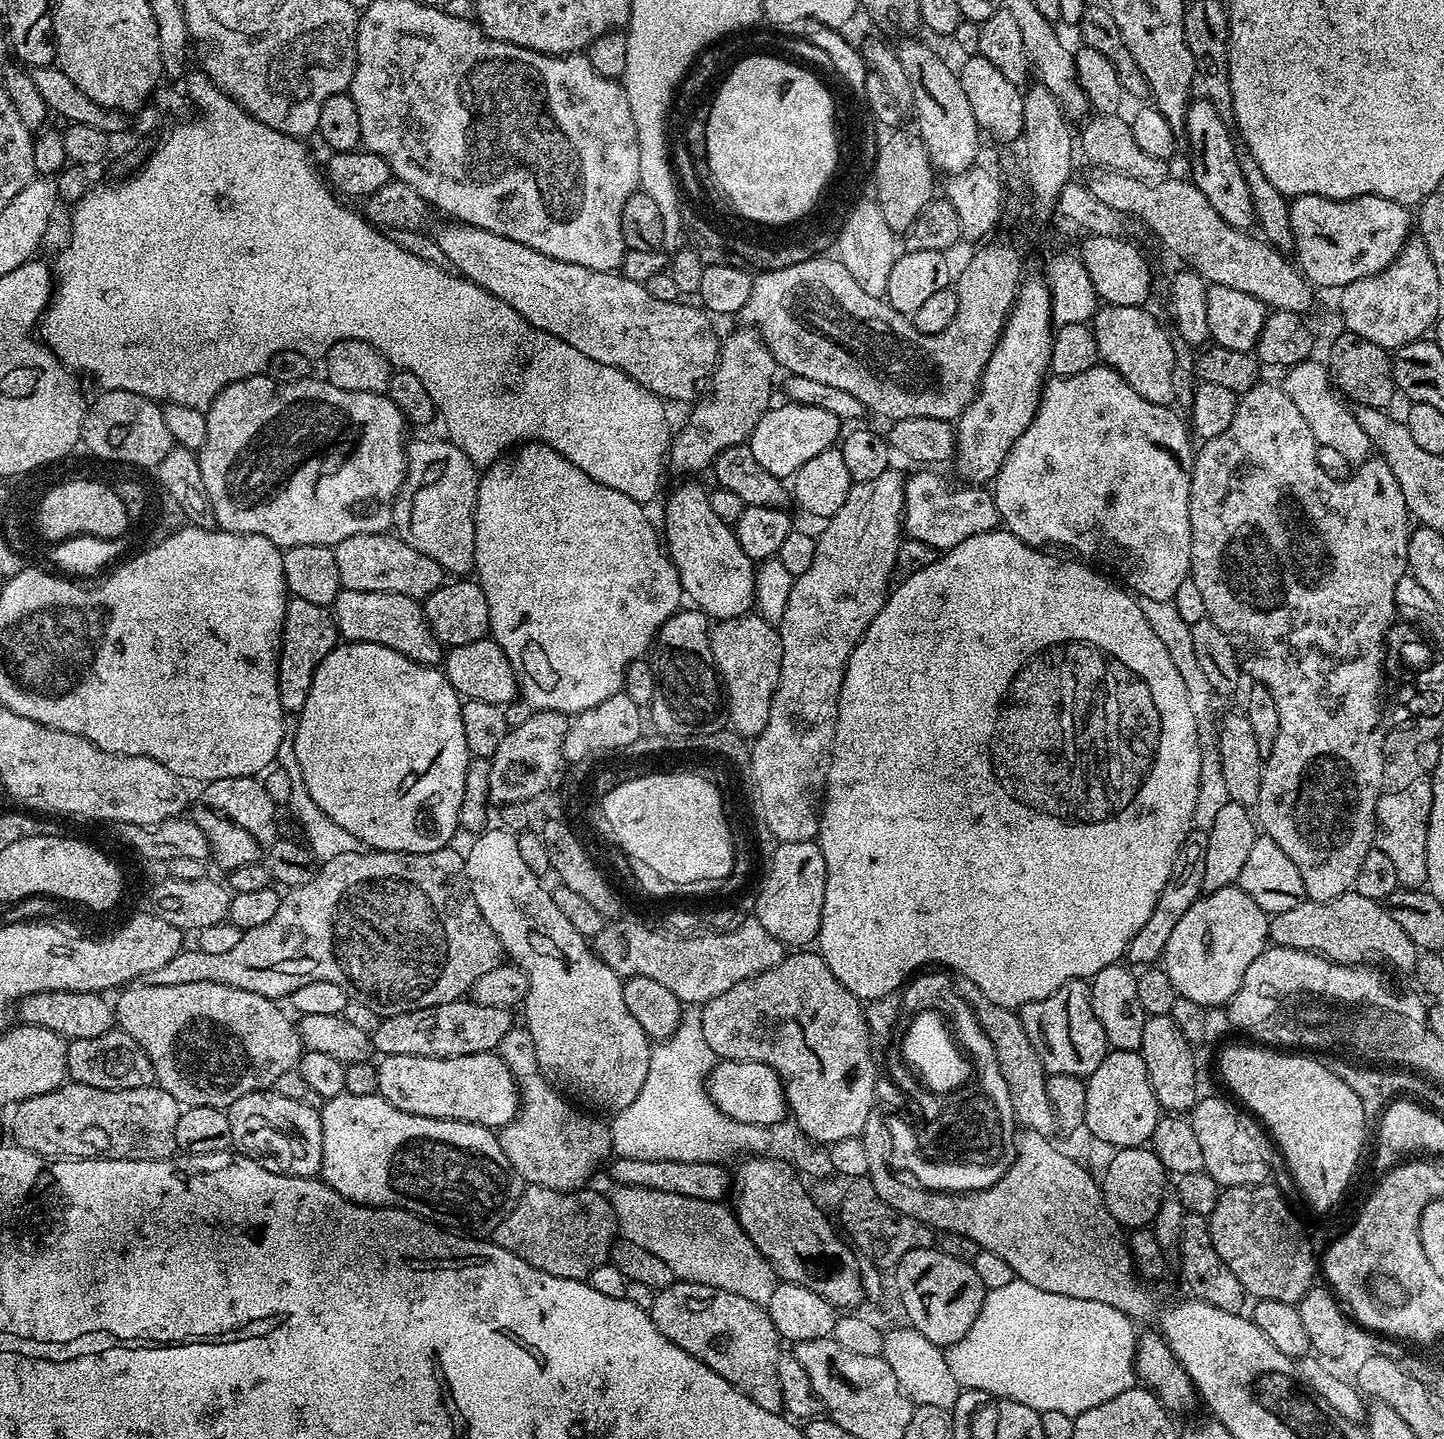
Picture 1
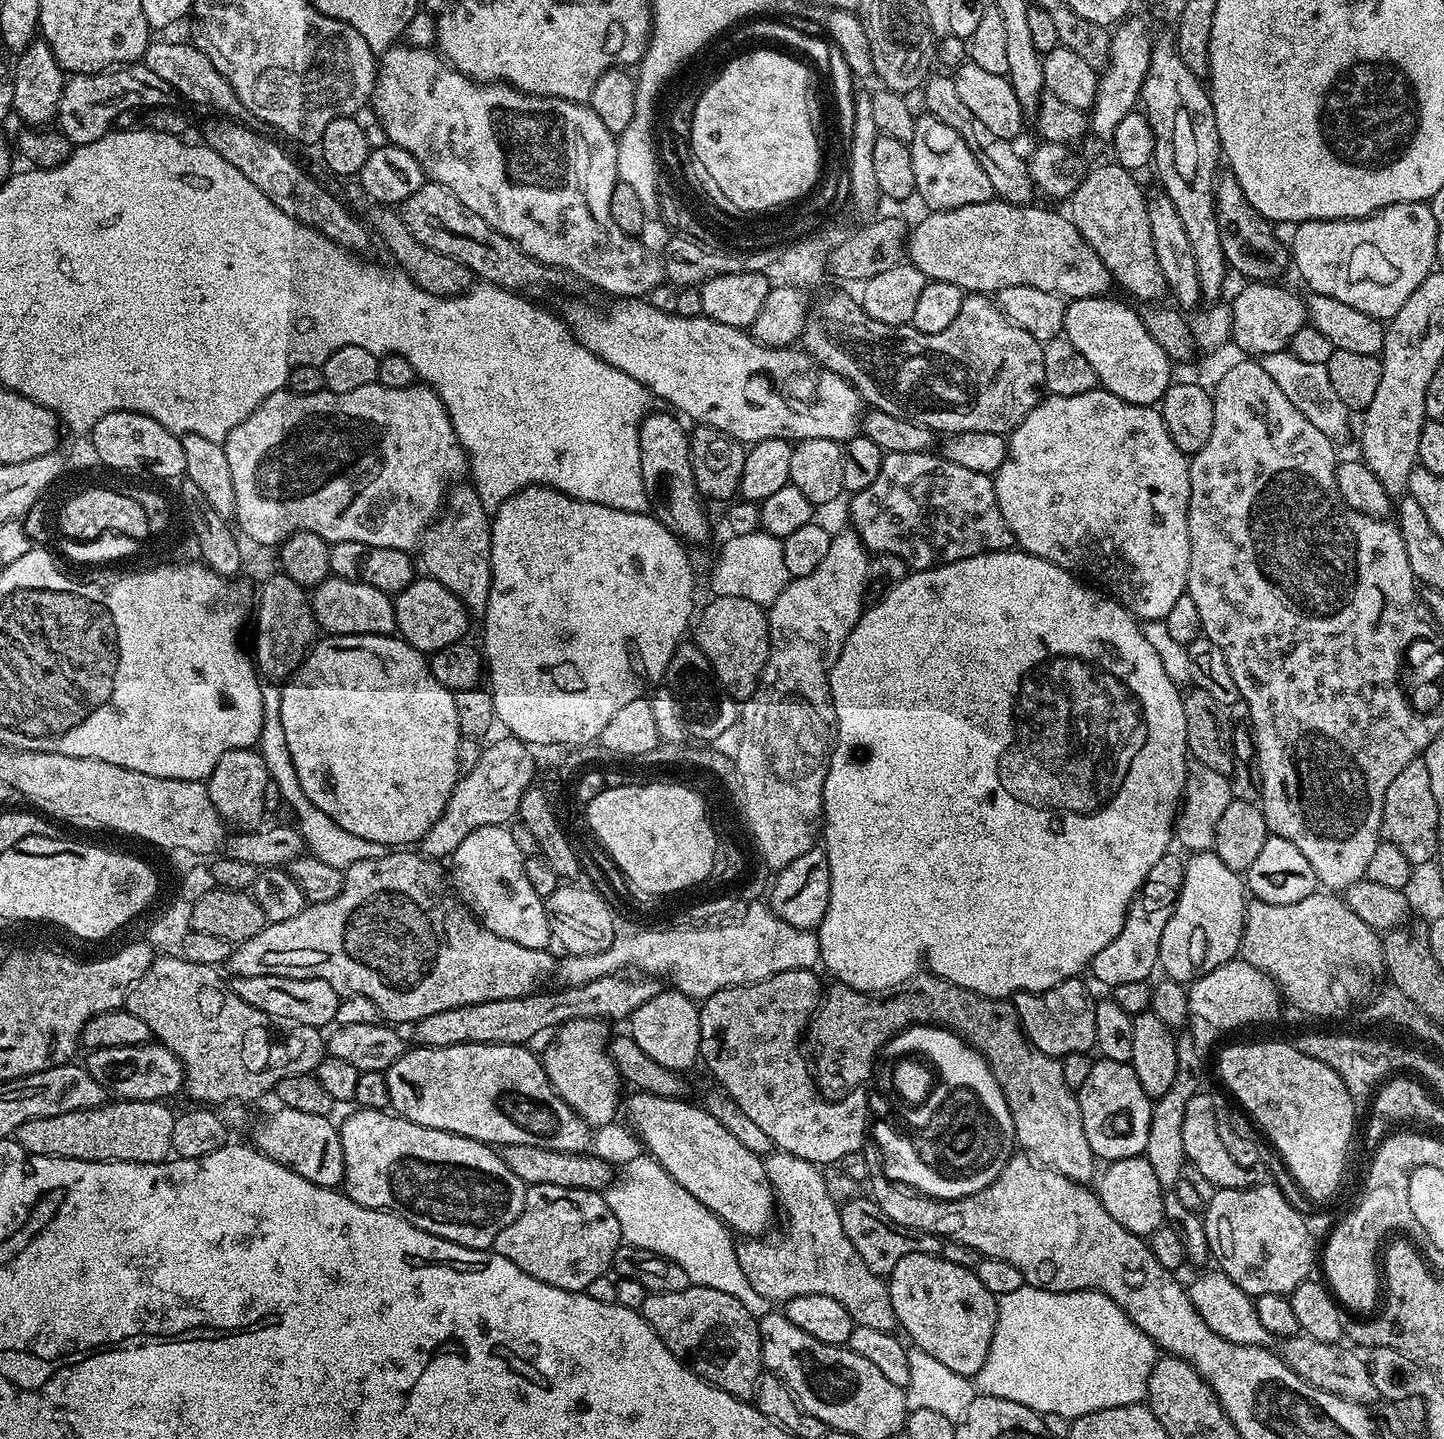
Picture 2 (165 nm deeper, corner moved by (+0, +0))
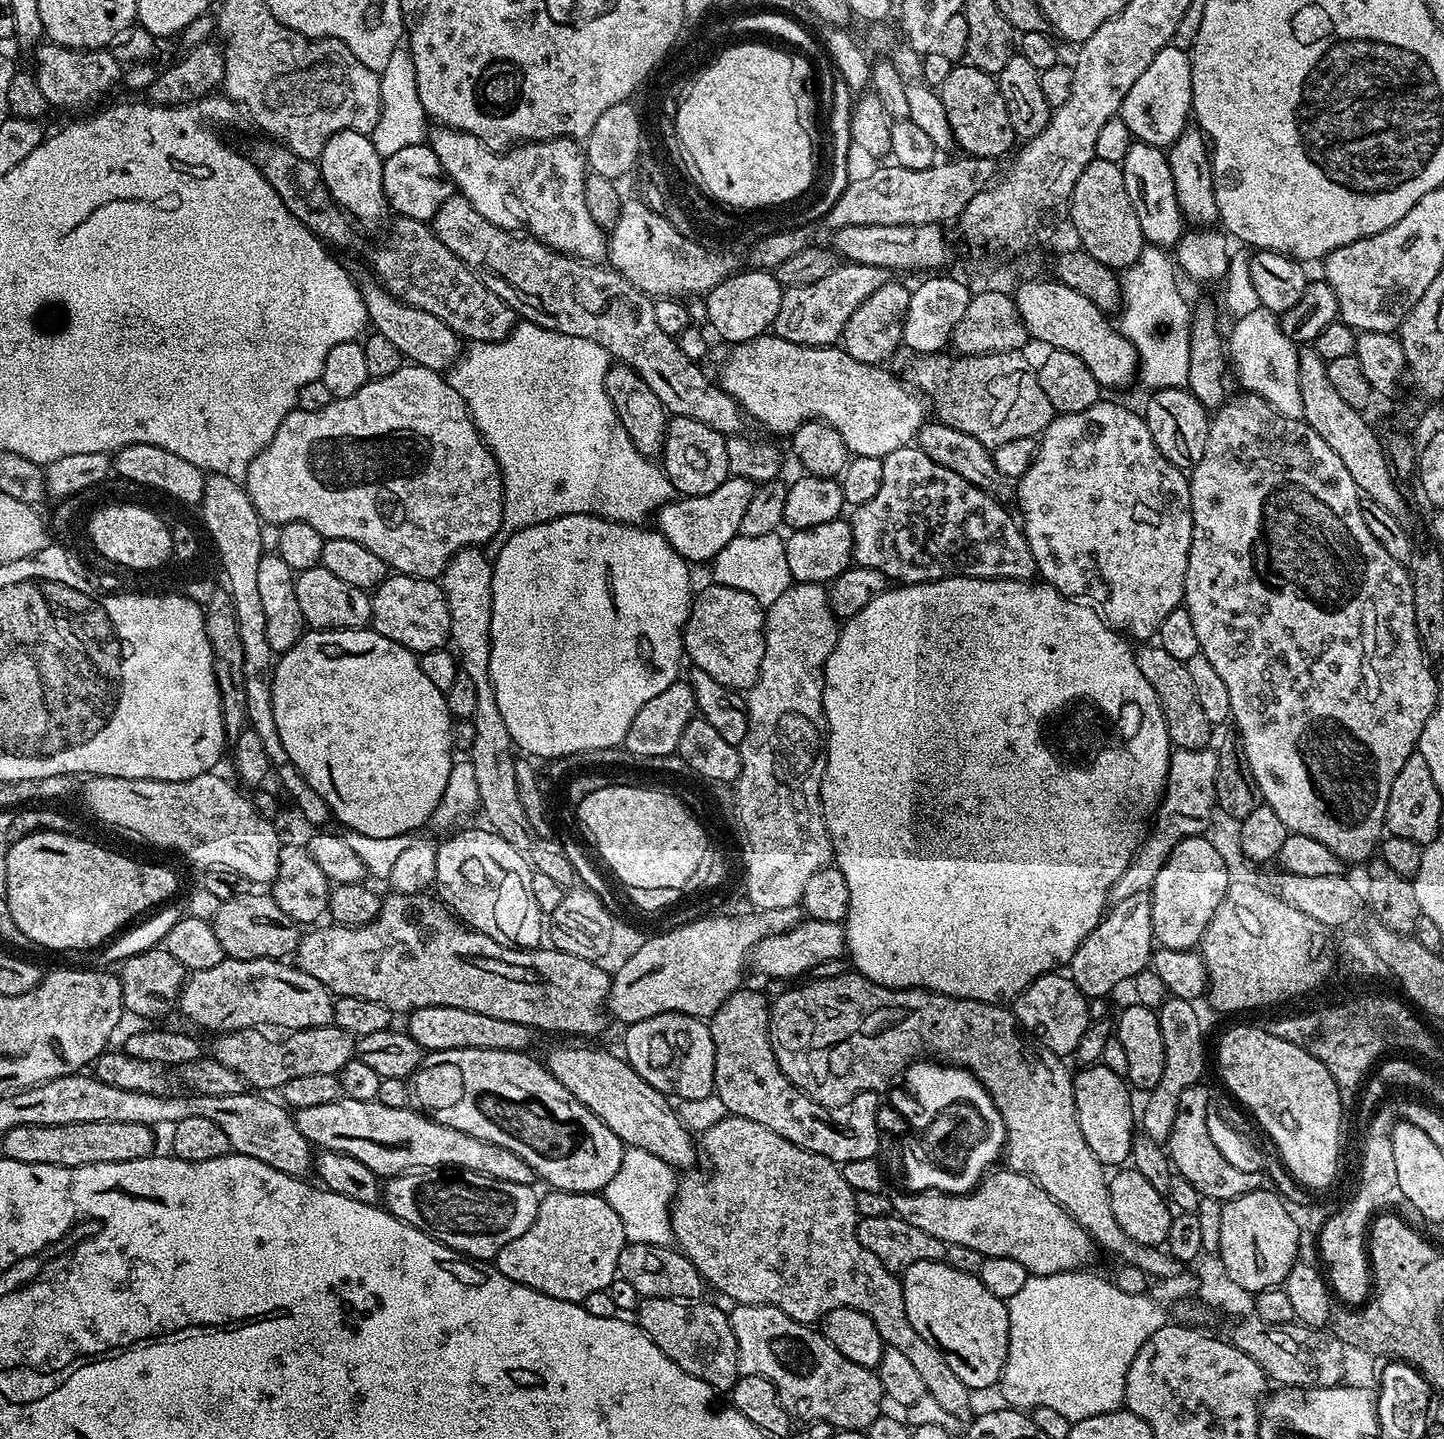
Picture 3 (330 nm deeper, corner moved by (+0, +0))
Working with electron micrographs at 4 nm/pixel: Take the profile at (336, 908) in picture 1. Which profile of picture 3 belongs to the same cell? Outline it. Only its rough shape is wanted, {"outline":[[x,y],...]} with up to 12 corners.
{"outline":[[392,892],[295,967],[396,1014],[458,1006],[596,1036],[612,977]]}

